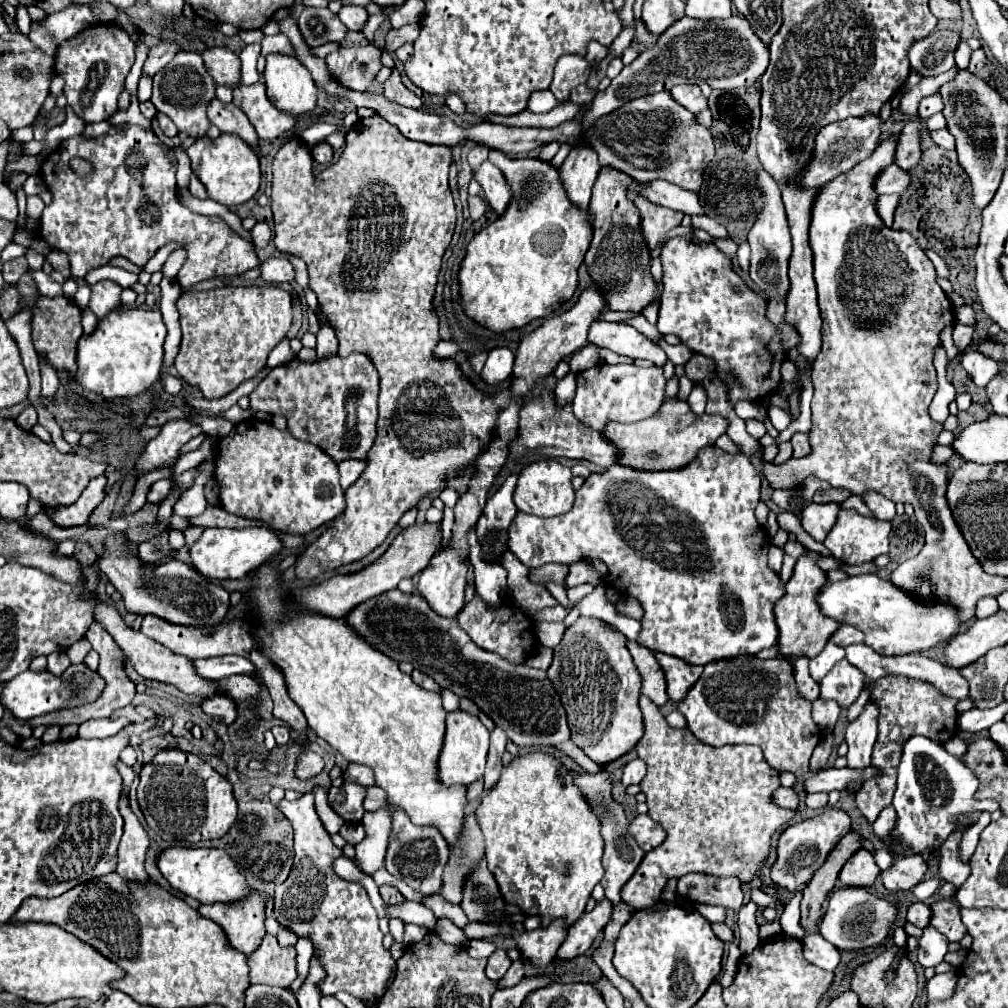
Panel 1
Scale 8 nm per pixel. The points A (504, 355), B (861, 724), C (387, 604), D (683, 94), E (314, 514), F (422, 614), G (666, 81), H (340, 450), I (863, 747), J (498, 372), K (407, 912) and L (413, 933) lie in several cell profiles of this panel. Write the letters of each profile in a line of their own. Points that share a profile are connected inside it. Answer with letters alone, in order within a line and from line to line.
A J
B I
C F
D
E
G
H
K
L

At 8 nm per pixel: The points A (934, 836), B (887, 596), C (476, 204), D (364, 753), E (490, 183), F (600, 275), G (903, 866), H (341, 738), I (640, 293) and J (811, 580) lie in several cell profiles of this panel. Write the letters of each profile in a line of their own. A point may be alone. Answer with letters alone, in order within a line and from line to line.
A
B
C
D H
E
F I
G
J

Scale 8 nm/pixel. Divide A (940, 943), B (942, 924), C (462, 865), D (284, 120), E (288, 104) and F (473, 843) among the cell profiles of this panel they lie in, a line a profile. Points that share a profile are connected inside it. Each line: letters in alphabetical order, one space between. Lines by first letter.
A
B
C F
D
E

